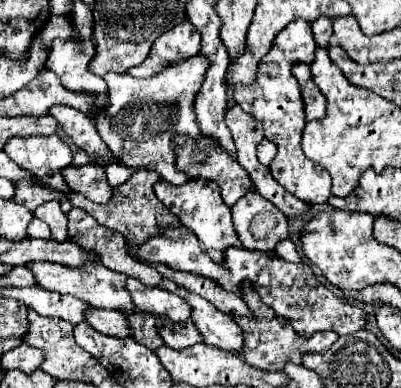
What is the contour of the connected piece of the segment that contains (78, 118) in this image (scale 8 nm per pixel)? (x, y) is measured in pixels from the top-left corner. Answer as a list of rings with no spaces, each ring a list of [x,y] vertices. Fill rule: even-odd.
[[[60,104],[50,108],[50,114],[60,122],[64,132],[74,140],[74,144],[80,150],[84,150],[92,156],[112,156],[112,152],[108,152],[106,144],[102,142],[102,138],[96,132],[94,120],[90,120],[86,114],[78,112],[76,108],[60,106]]]

